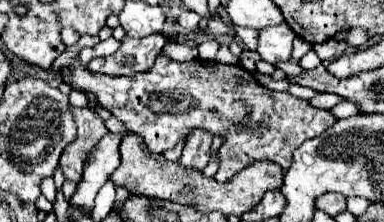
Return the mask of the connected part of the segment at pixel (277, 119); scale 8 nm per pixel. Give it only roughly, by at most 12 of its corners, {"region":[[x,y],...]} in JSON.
{"region":[[160,55],[148,71],[72,89],[154,153],[196,127],[222,137],[228,183],[262,159],[288,169],[338,121],[240,65]]}

